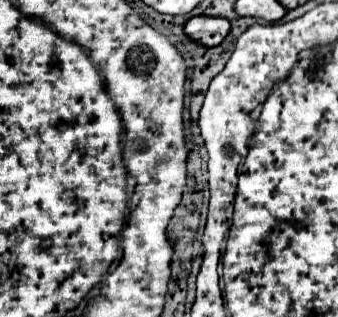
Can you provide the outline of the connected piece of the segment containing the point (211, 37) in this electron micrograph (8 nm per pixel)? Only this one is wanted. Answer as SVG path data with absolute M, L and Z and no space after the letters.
M195 16L185 24L185 34L205 46L217 46L231 32L231 22L223 16Z

